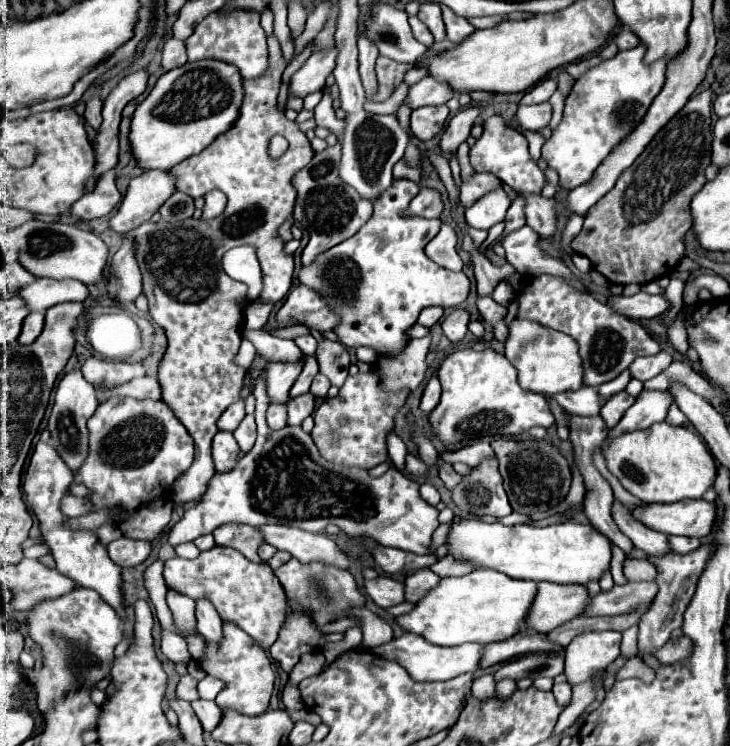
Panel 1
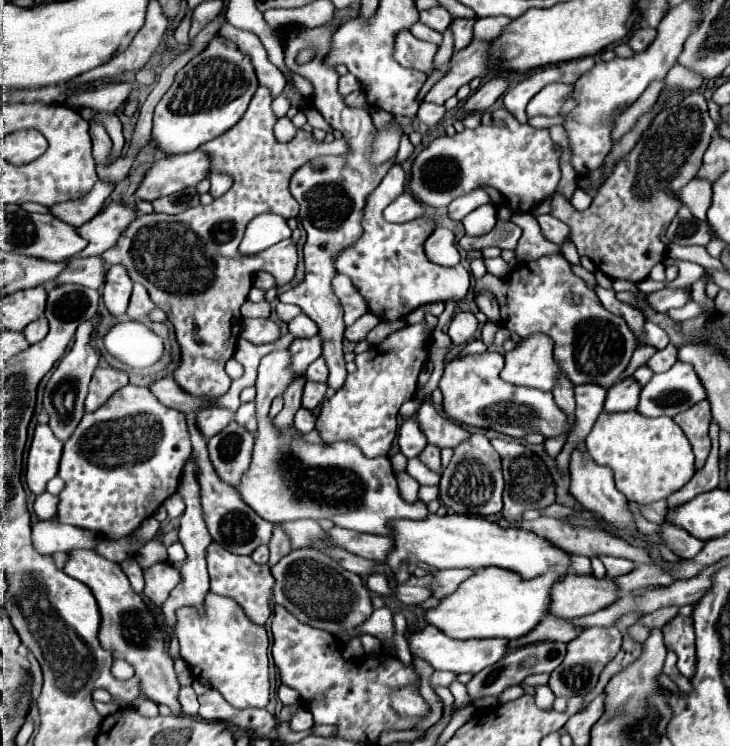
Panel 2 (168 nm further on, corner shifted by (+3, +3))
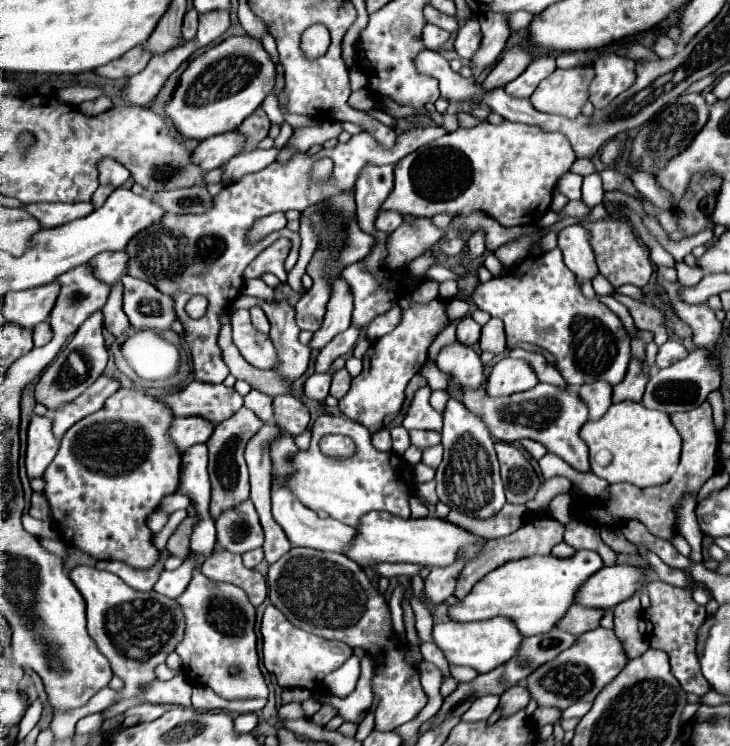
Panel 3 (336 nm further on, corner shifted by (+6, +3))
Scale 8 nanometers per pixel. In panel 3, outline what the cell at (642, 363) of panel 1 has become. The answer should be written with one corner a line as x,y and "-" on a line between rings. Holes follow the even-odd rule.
668,340
660,346
658,356
656,356
656,364
658,364
658,368
666,368
666,366
672,366
674,362
678,362
686,356
688,356
688,350
682,346
682,342

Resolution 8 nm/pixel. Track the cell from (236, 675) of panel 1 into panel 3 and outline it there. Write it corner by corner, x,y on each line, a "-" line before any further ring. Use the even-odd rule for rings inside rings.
196,570
196,576
192,576
188,588
178,600
186,616
186,636
176,648
184,662
184,678
192,686
208,686
228,700
268,698
268,686
260,672
256,652
256,608
250,604
246,592
234,584
216,584
-
234,664
240,668
238,676
230,676
228,672

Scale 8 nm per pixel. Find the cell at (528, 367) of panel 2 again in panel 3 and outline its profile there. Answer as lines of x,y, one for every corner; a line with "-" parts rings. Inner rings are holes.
502,358
498,364
494,364
486,392
492,398
502,398
502,396
512,396
516,392
526,392
538,384
536,374
524,360
514,360
514,358

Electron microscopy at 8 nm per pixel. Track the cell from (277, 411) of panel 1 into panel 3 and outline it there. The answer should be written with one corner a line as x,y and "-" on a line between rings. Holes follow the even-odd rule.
294,396
274,398
274,418
276,418
276,424
282,424
284,430
292,436
304,432
310,424
308,408

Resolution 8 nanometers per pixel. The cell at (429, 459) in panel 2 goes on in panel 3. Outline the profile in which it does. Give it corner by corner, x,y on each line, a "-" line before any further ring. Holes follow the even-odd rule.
412,430
408,432
410,434
410,440
414,446
418,448
428,448
428,446
434,446
434,444
440,444
440,432
426,432
426,430

